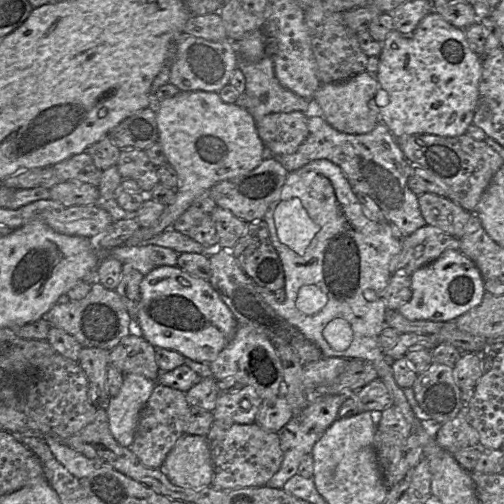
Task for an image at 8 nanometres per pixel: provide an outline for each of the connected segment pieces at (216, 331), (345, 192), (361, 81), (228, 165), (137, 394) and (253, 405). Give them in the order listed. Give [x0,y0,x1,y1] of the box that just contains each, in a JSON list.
[[134,266,238,363],[256,159,415,415],[313,71,379,135],[124,91,266,246],[105,374,157,447],[212,386,262,424]]

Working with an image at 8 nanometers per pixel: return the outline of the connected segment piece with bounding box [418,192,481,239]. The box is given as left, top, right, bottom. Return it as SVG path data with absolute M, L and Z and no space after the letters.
M425 192L418 196L418 203L427 225L455 238L459 239L481 227L477 216L465 211L447 197Z

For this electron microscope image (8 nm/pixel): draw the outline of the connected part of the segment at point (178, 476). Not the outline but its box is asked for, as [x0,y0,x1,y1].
[161,434,214,486]

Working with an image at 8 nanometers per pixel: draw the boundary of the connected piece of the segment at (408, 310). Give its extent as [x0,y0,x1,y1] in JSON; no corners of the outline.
[397,249,486,321]

